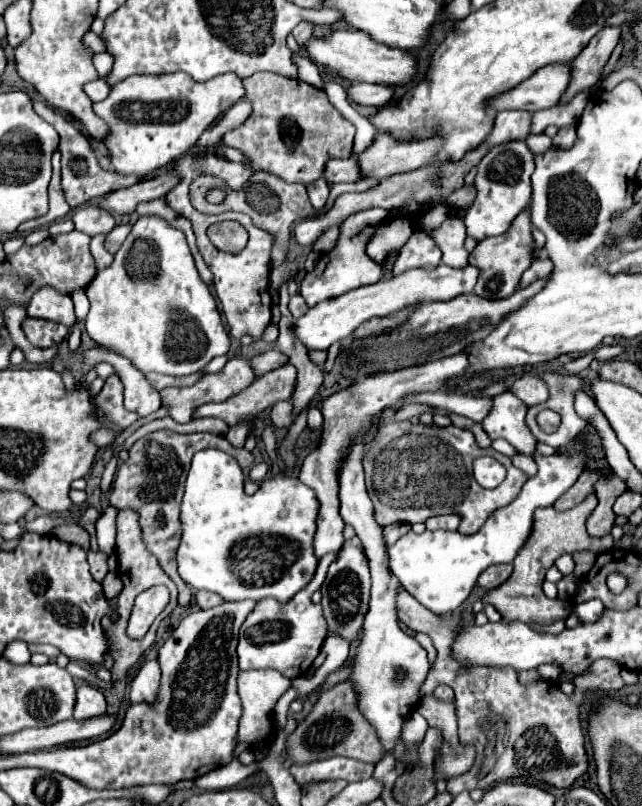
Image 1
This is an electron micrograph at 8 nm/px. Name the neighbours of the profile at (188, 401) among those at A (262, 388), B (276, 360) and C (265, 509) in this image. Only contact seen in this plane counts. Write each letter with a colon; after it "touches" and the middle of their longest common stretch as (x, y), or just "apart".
A: touches (225, 399)
B: touches (251, 369)
C: apart

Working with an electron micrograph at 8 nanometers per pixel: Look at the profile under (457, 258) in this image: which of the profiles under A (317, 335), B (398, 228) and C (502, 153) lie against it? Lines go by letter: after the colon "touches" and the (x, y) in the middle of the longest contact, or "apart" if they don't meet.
A: touches (452, 266)
B: apart
C: touches (465, 226)

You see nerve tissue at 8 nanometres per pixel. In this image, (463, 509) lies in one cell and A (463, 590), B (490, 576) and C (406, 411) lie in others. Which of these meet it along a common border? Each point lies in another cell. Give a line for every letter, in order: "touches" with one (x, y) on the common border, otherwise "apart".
A: touches (494, 512)
B: apart
C: touches (400, 421)

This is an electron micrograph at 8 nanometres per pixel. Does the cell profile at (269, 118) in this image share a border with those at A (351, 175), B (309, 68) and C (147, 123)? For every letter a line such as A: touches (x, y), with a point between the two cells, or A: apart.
A: touches (334, 157)
B: touches (310, 84)
C: touches (243, 88)

